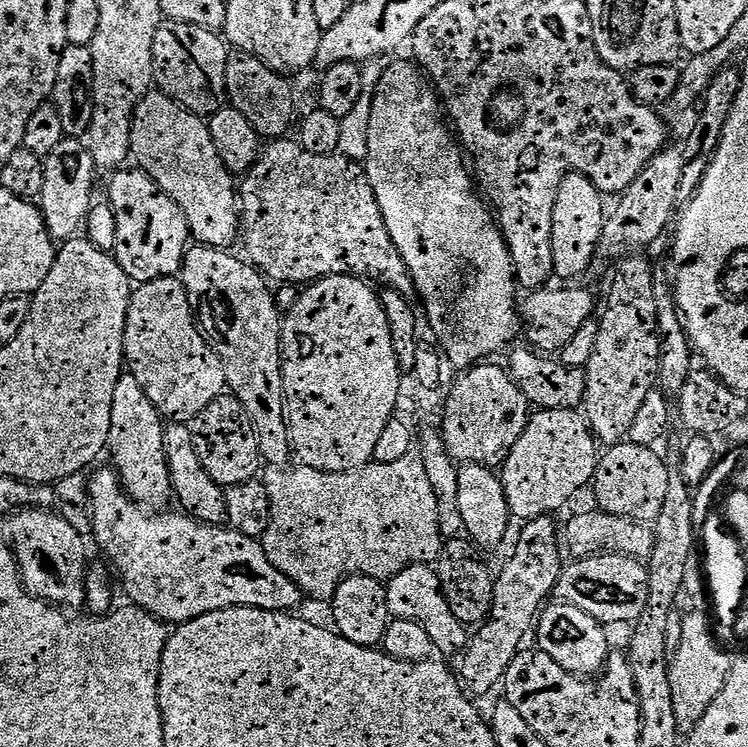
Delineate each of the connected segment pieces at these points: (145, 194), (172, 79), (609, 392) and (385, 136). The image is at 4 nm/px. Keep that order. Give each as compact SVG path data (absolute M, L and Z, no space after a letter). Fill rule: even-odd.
M139 167L117 171L109 180L112 181L106 200L117 216L114 255L122 270L137 285L163 276L176 276L184 267L184 255L190 247L188 223L180 207Z
M175 22L161 23L158 34L154 38L154 77L159 91L171 100L177 100L183 108L188 108L195 116L211 118L218 110L229 103L228 87L226 86L226 70L228 69L229 45L219 31L193 24Z
M648 258L626 259L619 265L612 280L612 294L602 318L592 353L586 362L587 394L582 405L585 419L593 436L606 448L623 444L629 439L634 420L643 403L657 387L660 374L660 304L656 301L656 276Z
M412 62L390 65L385 70L380 85L376 88L376 97L373 99L371 97L370 105L373 108L373 118L366 167L370 182L374 186L374 194L378 198L378 206L382 210L382 218L386 222L386 228L390 230L390 236L394 238L394 244L398 246L398 252L402 254L402 258L406 262L408 272L412 276L412 284L416 287L416 296L424 303L424 312L428 315L428 324L432 327L433 334L437 336L435 339L438 341L439 351L446 357L449 365L457 364L460 370L471 369L473 366L487 361L489 359L487 356L502 351L507 344L513 343L512 345L515 345L517 343L517 341L515 342L516 335L519 332L521 335L522 332L522 316L518 311L518 300L516 304L518 281L516 270L512 267L512 255L508 249L508 244L504 241L504 234L500 230L497 217L493 215L489 205L484 200L485 205L480 201L480 196L476 193L475 186L472 185L472 176L468 173L467 166L464 165L463 154L460 153L460 150L462 151L461 145L454 139L453 129L442 111L442 101L439 95L434 91L433 85L418 71L417 65Z

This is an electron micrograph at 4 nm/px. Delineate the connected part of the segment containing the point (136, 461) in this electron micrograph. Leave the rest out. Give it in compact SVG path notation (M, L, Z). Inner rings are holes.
M131 374L120 376L118 386L114 386L114 410L110 418L108 443L110 456L112 452L111 463L118 471L120 481L127 488L128 495L149 510L167 509L174 496L164 445L165 427L164 417L160 415L154 402L146 398L146 390L142 390L138 378L134 378Z

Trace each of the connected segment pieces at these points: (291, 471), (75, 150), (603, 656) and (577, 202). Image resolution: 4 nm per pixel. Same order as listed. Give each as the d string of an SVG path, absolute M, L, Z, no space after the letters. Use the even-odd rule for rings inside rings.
M411 454L399 459L398 462L391 462L389 465L373 462L356 472L323 472L303 466L292 467L284 466L279 470L269 471L272 473L266 476L268 493L272 499L272 517L270 518L270 526L262 537L262 543L266 550L266 558L270 558L270 562L274 562L274 566L278 566L278 570L282 570L282 574L286 574L286 578L294 581L305 597L313 596L316 600L328 602L336 595L338 586L347 576L357 574L373 576L375 580L387 582L412 564L435 565L439 561L440 551L444 549L446 543L446 539L440 532L439 498L436 497L434 486L430 484L427 468L419 455Z
M65 138L49 156L43 157L43 161L46 182L42 182L38 207L44 214L48 232L57 242L79 237L94 205L92 187L96 184L98 169L92 149L83 139Z
M552 602L541 611L538 623L534 628L534 637L539 651L550 654L558 666L581 678L592 678L603 673L610 655L608 636L605 625L595 620L586 610L578 610L578 606L570 606ZM552 604L552 605L551 605ZM596 672L596 673L595 673ZM593 675L593 676L592 676Z
M570 173L558 190L554 208L554 274L562 282L572 282L596 262L607 211L604 212L605 193L594 186L589 176Z

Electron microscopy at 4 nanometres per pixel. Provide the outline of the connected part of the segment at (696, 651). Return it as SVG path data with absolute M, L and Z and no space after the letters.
M688 612L682 626L682 642L670 660L670 690L674 698L674 718L682 730L695 728L728 681L732 660L723 652L714 635L714 624L704 612Z

